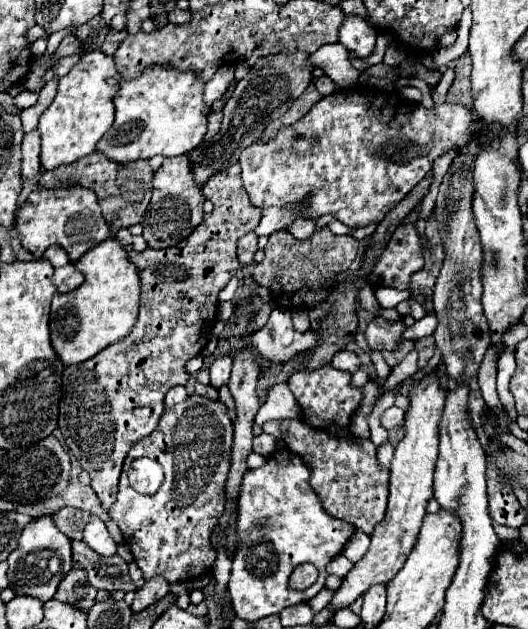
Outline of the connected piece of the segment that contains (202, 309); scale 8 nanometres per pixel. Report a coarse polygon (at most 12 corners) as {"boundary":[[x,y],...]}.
{"boundary":[[239,163],[167,249],[129,249],[139,319],[63,371],[59,427],[103,509],[255,231]]}

